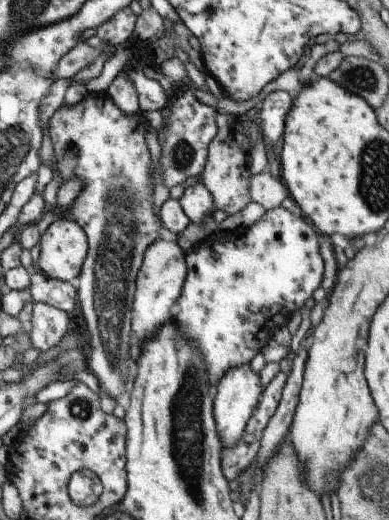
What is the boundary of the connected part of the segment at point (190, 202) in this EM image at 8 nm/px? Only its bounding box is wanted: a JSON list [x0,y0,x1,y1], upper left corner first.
[178,180,220,224]

